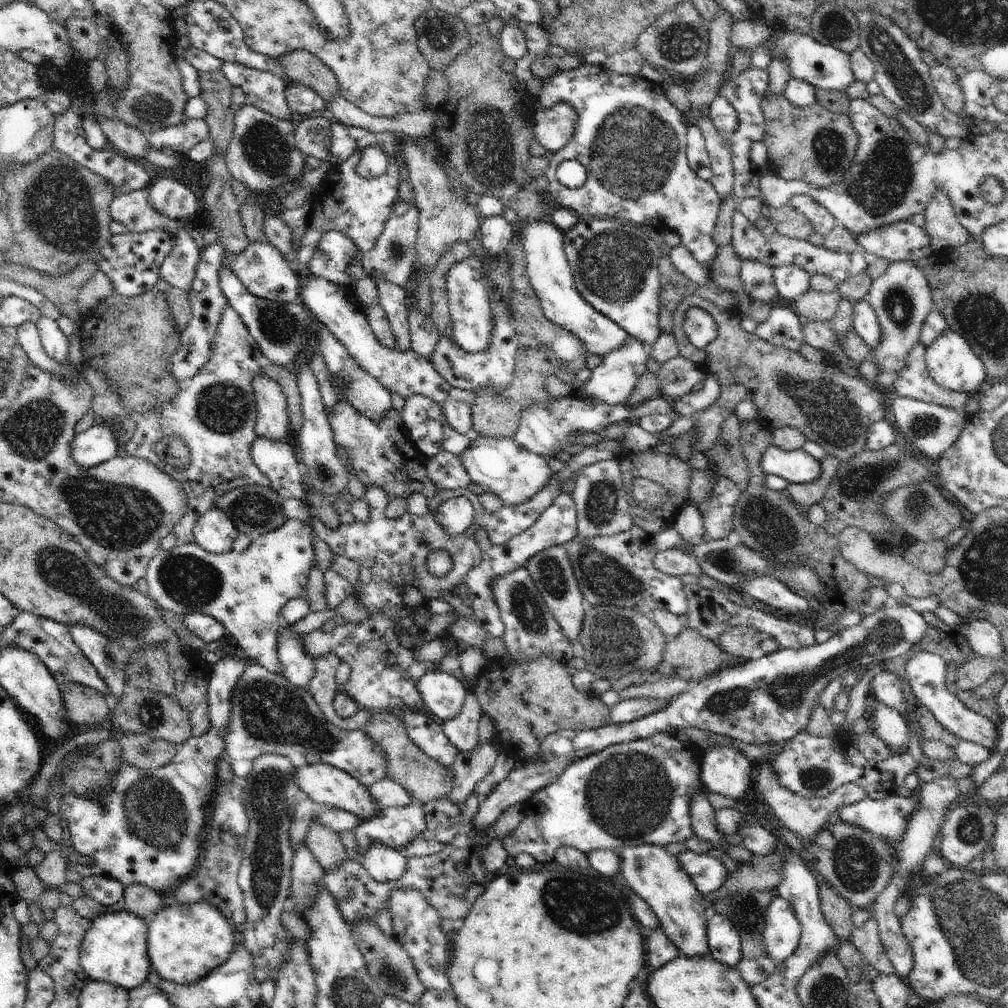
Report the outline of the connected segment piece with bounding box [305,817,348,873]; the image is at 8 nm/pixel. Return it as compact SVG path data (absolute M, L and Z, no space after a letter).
M315 817L310 823L305 842L326 873L335 871L348 860L347 850L339 833L330 827L318 824Z

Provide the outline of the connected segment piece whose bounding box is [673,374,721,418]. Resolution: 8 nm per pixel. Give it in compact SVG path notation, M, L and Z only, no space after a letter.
M707 374L705 383L697 393L688 393L677 399L673 409L678 418L692 418L700 412L710 408L721 395L721 386L715 376Z

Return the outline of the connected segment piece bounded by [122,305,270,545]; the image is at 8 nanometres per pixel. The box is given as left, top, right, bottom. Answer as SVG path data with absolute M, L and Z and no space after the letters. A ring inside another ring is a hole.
M226 305L218 323L212 356L208 359L206 366L202 367L196 376L183 384L179 395L171 403L166 403L159 411L150 411L137 417L137 429L128 444L122 448L123 454L149 460L152 464L167 472L179 482L184 492L186 492L188 499L187 513L172 529L177 537L177 545L194 542L194 525L201 515L213 508L216 497L235 488L247 487L248 485L270 486L269 478L263 472L260 472L251 455L252 445L257 438L255 433L257 404L253 381L261 376L262 368L260 362L258 362L261 357L262 352L249 333L240 313L236 312L230 305ZM166 435L180 436L189 446L191 464L185 471L171 467L156 454L154 445L157 440Z

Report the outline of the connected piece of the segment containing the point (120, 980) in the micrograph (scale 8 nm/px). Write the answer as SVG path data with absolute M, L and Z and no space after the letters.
M105 911L97 919L91 920L90 928L82 939L79 950L80 964L84 972L88 975L88 980L113 984L114 986L125 988L128 992L144 984L151 970L147 953L147 932L147 924L141 918L128 911L113 913L107 913Z

